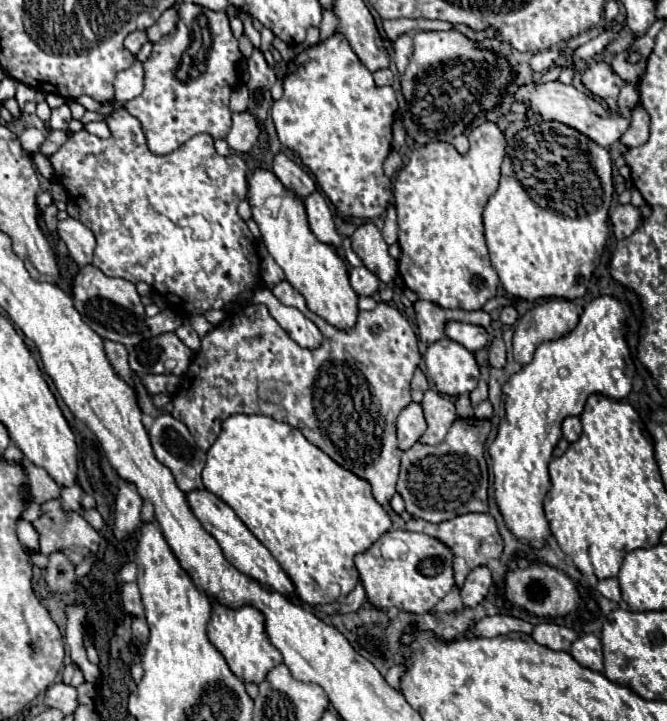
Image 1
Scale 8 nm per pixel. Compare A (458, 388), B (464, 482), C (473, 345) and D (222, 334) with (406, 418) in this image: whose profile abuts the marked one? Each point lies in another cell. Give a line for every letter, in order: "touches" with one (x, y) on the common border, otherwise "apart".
A: apart
B: touches (410, 446)
C: apart
D: touches (395, 425)

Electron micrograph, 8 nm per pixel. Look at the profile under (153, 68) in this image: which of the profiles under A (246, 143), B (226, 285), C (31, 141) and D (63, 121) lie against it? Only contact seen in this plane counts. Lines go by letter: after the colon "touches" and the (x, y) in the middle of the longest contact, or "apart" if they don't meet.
A: touches (231, 125)
B: touches (146, 138)
C: apart
D: apart

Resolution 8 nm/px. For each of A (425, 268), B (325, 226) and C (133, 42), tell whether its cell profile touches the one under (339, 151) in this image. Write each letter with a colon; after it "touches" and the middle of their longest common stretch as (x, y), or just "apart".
A: touches (391, 193)
B: touches (326, 199)
C: apart

